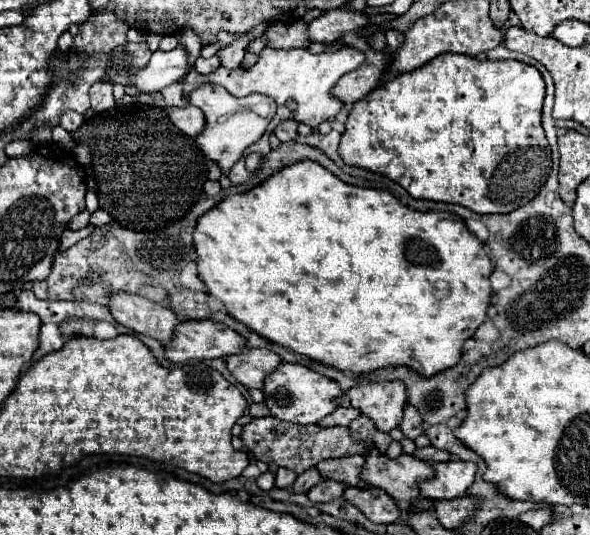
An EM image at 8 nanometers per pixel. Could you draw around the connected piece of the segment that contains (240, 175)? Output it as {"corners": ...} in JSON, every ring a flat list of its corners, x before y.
{"corners":[[238,159,238,163,234,163,234,167,228,171,228,177,232,183,244,183,250,177,250,173,244,167,244,159]]}

